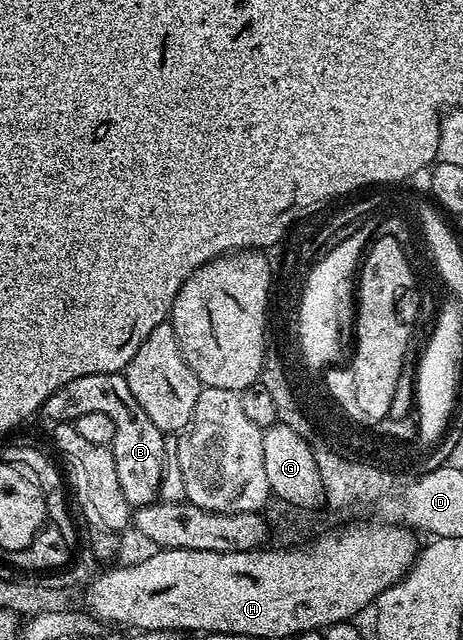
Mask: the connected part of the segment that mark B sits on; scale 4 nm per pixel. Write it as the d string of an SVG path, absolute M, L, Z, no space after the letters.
M125 373L93 374L80 376L64 384L42 405L41 413L57 419L58 410L67 410L67 415L77 416L84 412L104 412L112 420L114 435L110 451L116 460L116 476L120 480L120 489L124 491L124 500L132 508L147 506L150 502L159 501L160 480L164 468L164 440L163 434L152 419L140 408L136 396L128 389L128 380Z

